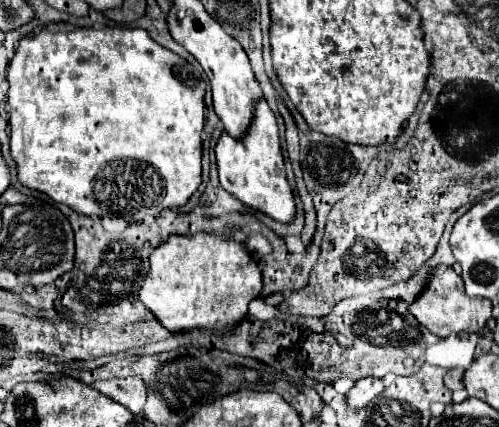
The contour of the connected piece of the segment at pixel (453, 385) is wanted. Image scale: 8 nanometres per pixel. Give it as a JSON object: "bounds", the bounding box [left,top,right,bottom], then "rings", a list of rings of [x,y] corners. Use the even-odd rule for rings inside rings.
{"bounds":[445,368,463,390],"rings":[[[453,368],[453,370],[449,370],[449,372],[445,374],[445,386],[447,386],[449,390],[459,390],[459,388],[463,388],[461,376],[463,376],[463,368]]]}

